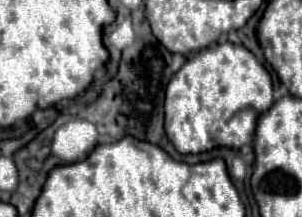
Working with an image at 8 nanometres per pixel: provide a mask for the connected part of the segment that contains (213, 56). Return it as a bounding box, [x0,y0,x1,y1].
[164,43,272,155]

